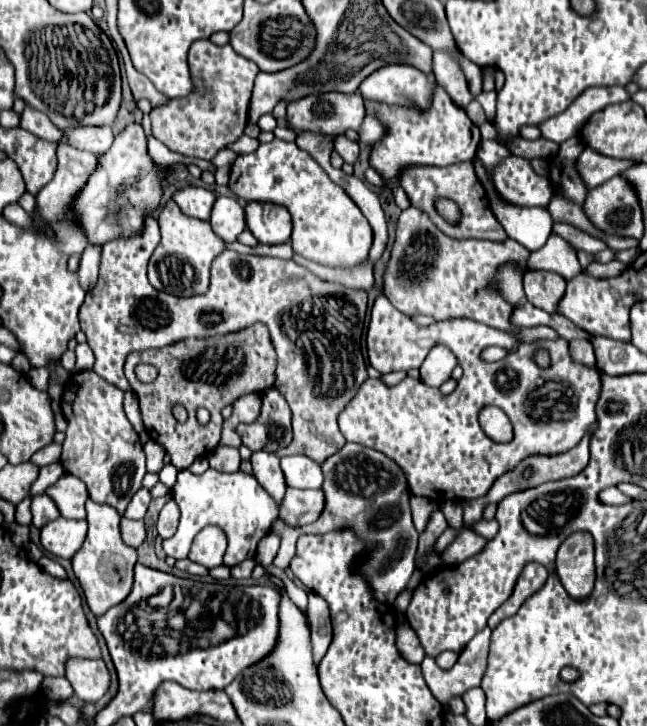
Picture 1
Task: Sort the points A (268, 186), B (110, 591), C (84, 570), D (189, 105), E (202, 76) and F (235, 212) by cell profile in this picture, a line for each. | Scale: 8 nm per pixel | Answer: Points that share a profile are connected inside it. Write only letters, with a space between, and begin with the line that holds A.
A
B C
D E
F

